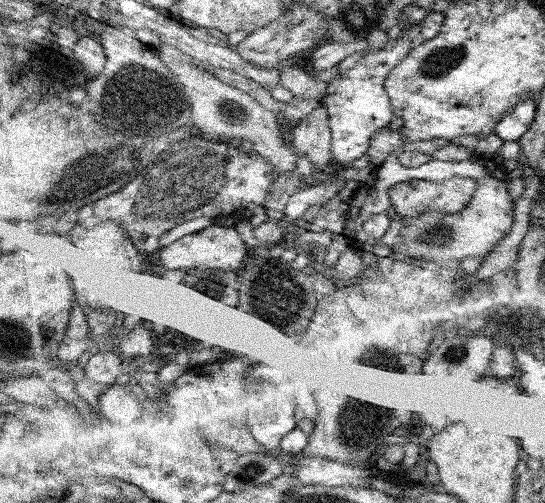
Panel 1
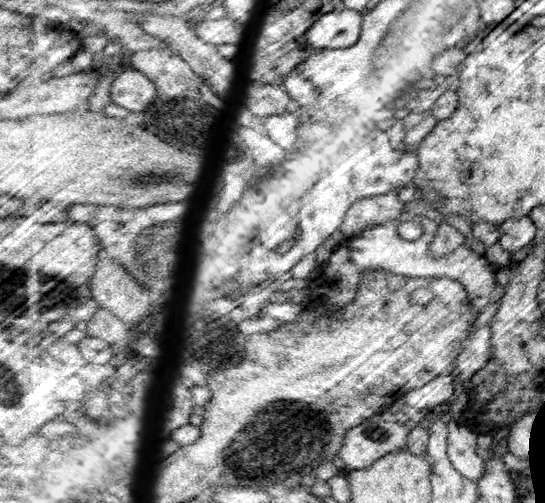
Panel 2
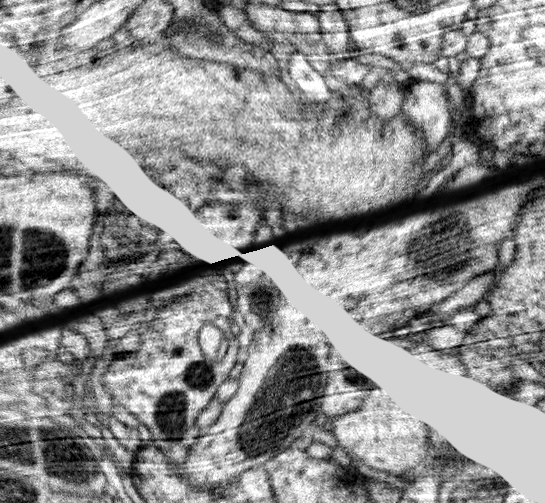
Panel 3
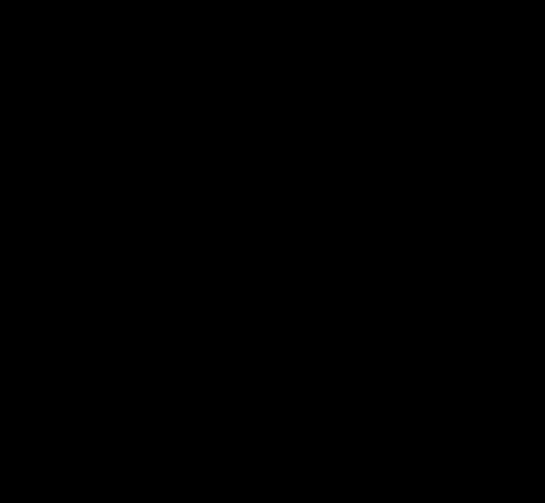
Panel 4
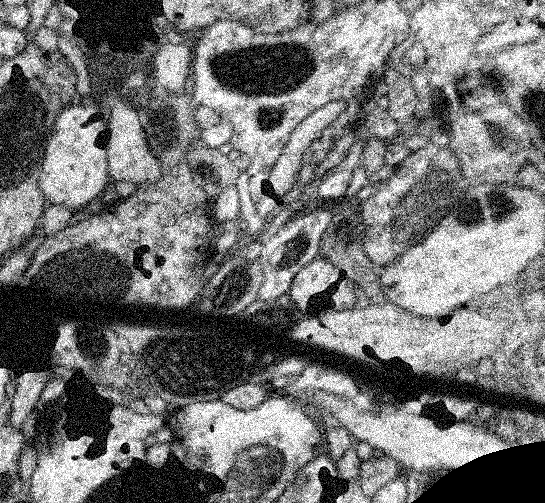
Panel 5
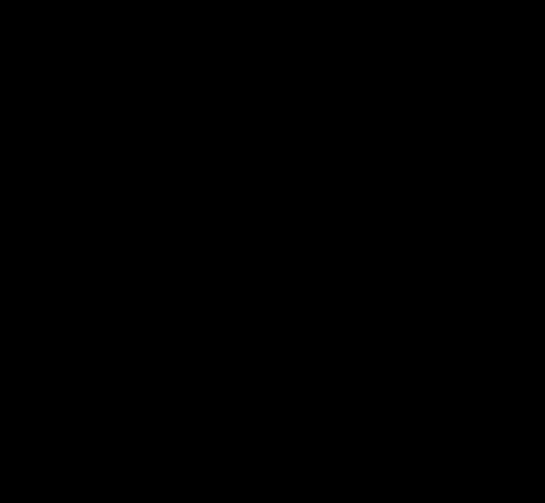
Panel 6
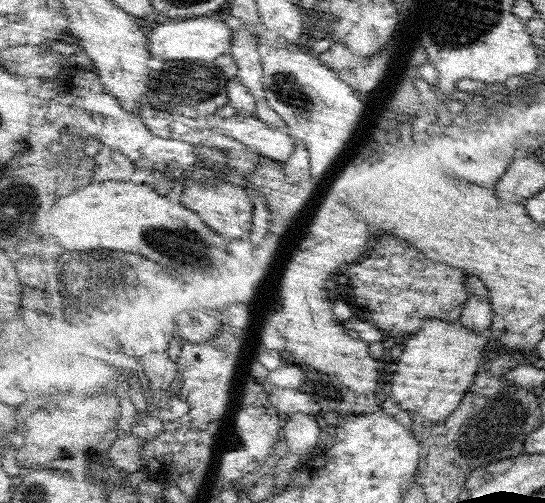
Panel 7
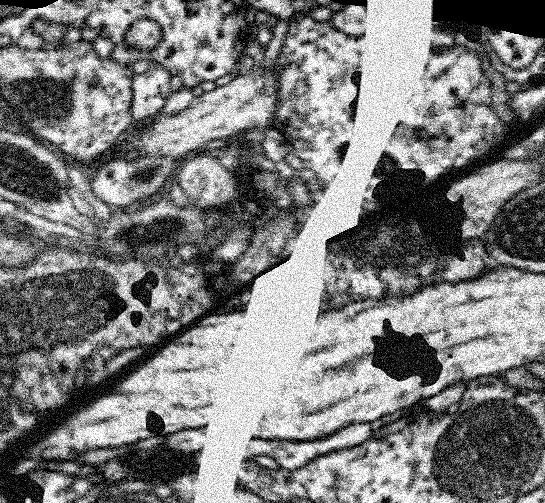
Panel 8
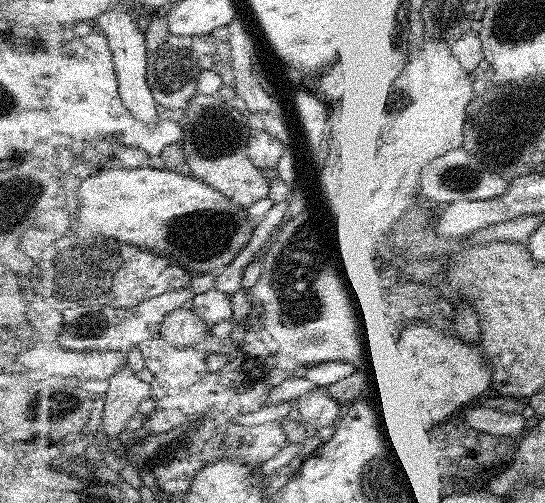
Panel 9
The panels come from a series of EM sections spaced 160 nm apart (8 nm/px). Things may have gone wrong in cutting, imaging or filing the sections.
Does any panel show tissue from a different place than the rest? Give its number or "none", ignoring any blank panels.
8

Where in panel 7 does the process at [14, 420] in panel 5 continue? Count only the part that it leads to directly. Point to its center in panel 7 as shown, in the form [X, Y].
[531, 175]

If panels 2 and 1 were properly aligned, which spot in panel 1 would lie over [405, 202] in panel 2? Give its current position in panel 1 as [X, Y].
[412, 124]

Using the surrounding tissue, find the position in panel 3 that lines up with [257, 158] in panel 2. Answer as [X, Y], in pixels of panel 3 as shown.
[326, 105]

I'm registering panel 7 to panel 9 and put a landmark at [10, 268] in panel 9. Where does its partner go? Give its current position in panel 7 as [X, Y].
[15, 282]

